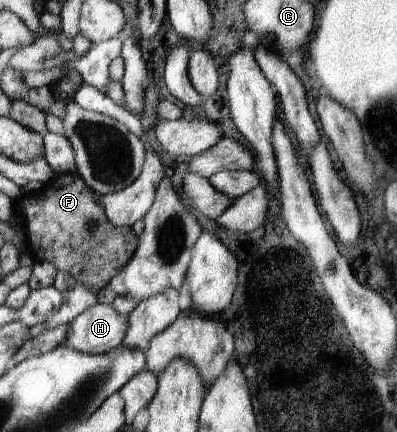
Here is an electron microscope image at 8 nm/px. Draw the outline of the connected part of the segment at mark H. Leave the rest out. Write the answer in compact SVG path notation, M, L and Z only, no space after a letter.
M98 302L69 324L68 340L64 346L78 352L111 355L123 344L128 325L127 316L114 310L111 304Z

